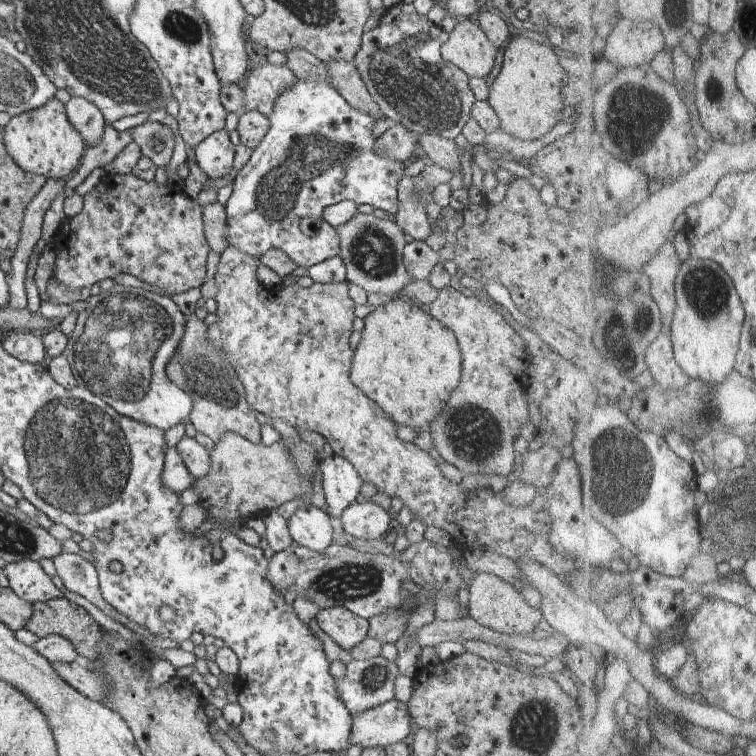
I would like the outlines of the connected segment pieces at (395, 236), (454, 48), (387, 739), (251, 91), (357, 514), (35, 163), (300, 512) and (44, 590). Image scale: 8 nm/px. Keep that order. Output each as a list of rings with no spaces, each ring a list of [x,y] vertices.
[[[356,213],[346,224],[336,226],[339,236],[337,254],[347,270],[347,282],[364,288],[367,293],[400,295],[404,286],[413,282],[403,263],[404,232],[396,221],[380,219],[372,214]]]
[[[468,18],[459,21],[450,33],[449,39],[441,46],[441,57],[463,70],[470,79],[474,77],[484,79],[485,76],[490,74],[490,70],[494,66],[496,52],[497,48],[491,43],[482,27],[474,24]]]
[[[394,698],[377,707],[353,714],[350,731],[350,746],[365,748],[382,747],[396,744],[410,735],[408,704]]]
[[[268,62],[249,69],[244,79],[245,105],[242,110],[257,110],[267,117],[272,114],[278,95],[298,81],[287,65],[272,65]]]
[[[370,500],[351,504],[342,513],[341,522],[346,533],[366,540],[384,538],[393,525],[388,513]]]
[[[55,96],[40,108],[11,117],[3,128],[3,144],[14,162],[29,173],[44,175],[47,179],[67,180],[81,164],[85,152],[82,135],[68,120],[65,104]]]
[[[301,502],[287,518],[288,530],[292,540],[314,552],[324,552],[332,543],[332,524],[328,513],[313,505]]]
[[[24,559],[7,563],[3,571],[9,580],[9,587],[31,605],[62,596],[61,590],[54,585],[51,576],[46,574],[38,561]]]

